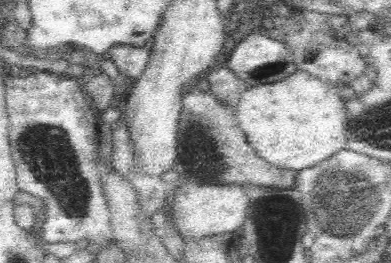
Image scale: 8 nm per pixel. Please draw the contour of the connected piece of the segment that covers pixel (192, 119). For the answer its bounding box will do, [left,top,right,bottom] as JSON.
[173,84,295,187]

